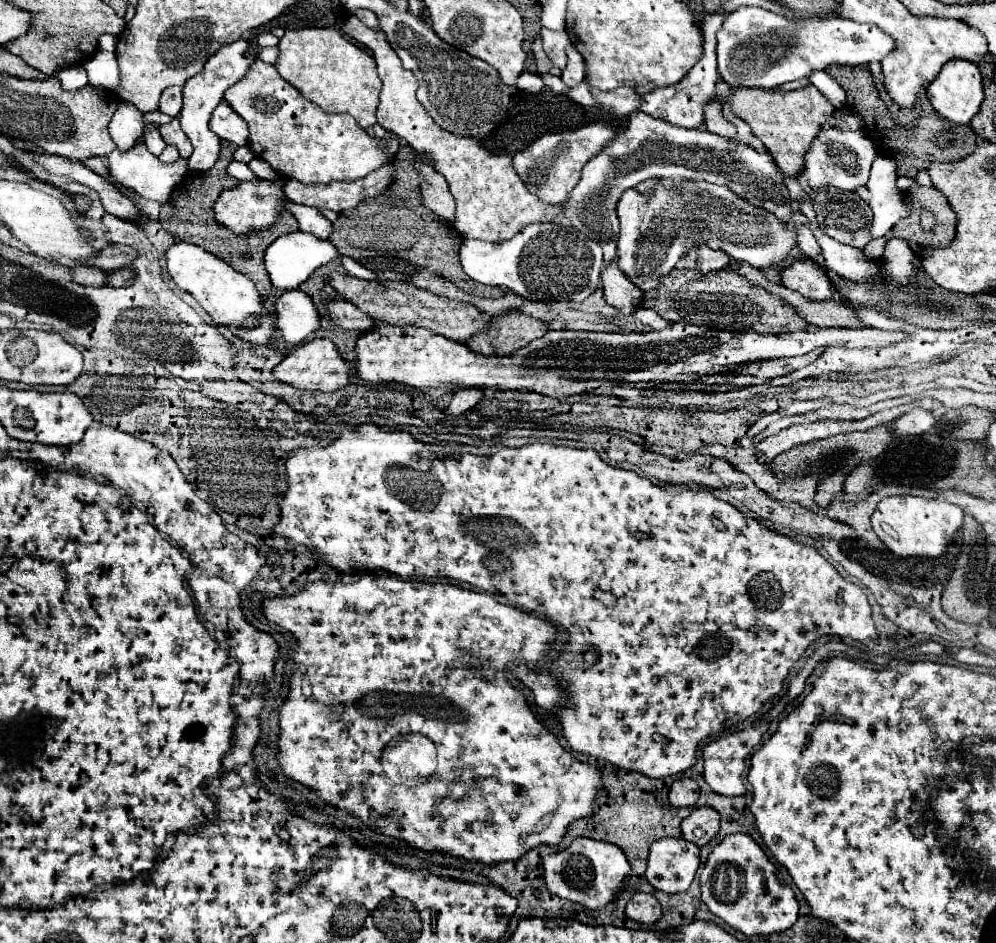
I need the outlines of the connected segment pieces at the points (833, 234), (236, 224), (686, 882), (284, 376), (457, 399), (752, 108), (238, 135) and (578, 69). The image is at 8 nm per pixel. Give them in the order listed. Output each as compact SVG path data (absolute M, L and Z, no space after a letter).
M828 188L828 192L814 192L812 202L818 224L830 238L860 250L870 242L872 210L856 192Z
M258 180L258 182L240 182L234 188L224 190L214 202L214 218L218 224L230 228L234 234L250 234L256 230L268 230L278 220L278 216L286 210L284 202L284 180Z
M664 838L652 844L646 880L666 894L686 892L700 864L700 850L684 838Z
M316 338L316 340L306 342L304 346L298 346L290 354L286 354L286 358L274 368L274 378L278 382L290 384L298 390L332 392L332 390L342 388L350 382L350 368L352 368L352 362L346 362L346 360L340 358L340 354L336 352L336 346L332 344L332 340Z
M460 390L454 394L452 402L448 404L448 408L444 410L448 416L460 416L464 412L468 412L470 408L474 408L480 400L482 400L482 392L476 392L476 390Z
M812 84L792 90L792 92L776 92L776 90L762 90L762 88L736 88L728 104L732 112L736 112L742 120L750 124L754 136L762 140L766 150L774 156L776 164L788 178L800 176L800 172L804 170L804 154L810 150L812 140L818 136L820 128L828 124L828 116L834 112L834 106Z
M224 102L214 110L210 120L210 130L220 140L226 140L234 146L248 144L248 124L244 124L244 120L236 116L236 112L232 112L232 108L228 108L228 104Z
M574 45L568 46L568 64L562 70L562 76L560 78L570 88L572 86L578 86L584 80L584 58L580 56L580 52L576 50Z

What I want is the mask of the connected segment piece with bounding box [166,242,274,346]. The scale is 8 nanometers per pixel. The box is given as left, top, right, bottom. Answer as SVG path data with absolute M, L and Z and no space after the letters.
M186 242L172 244L166 250L166 270L176 286L192 294L194 300L212 316L216 326L228 328L234 336L252 346L268 344L274 326L274 312L270 314L270 306L264 304L252 280L248 280L244 274L238 274L228 264L222 264L220 258L206 252L204 248Z

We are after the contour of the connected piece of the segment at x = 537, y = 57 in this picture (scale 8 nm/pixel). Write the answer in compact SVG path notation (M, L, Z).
M538 40L534 42L532 52L534 52L534 62L536 62L536 72L538 72L538 74L546 74L546 72L552 68L552 62L550 62L550 60L548 60L548 56L544 54L542 44L538 46Z

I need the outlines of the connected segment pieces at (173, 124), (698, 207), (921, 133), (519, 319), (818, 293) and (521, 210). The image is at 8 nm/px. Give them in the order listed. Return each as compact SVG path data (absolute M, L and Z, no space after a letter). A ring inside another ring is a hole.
M175 117L170 123L160 126L159 130L167 144L178 148L180 158L190 158L190 154L192 154L192 144L190 144L190 140L186 138L186 134L184 134L181 129L178 118Z
M702 180L678 182L678 184L680 184L680 192L660 192L656 200L644 200L640 192L636 192L634 188L628 188L616 204L616 214L620 220L616 262L618 262L618 268L626 274L626 278L632 280L632 284L636 284L640 290L658 288L660 278L668 276L668 272L676 266L676 262L684 256L684 252L688 252L688 244L692 244L692 240L704 240L704 244L708 244L710 248L720 248L722 252L728 252L730 258L744 260L754 268L768 268L774 262L782 262L796 246L794 226L790 228L770 212L750 206L746 200L740 200L738 196L734 196L730 188L704 184Z
M830 66L826 70L844 90L846 90L846 108L850 112L860 114L864 122L864 132L878 146L878 152L896 160L898 176L916 178L920 170L928 170L932 162L958 162L974 152L976 134L970 126L952 126L940 114L924 116L916 122L914 130L902 128L896 120L892 120L886 104L880 100L878 90L872 82L870 70L866 66Z
M510 312L492 318L492 324L484 332L472 336L466 346L472 352L480 352L484 356L510 356L512 352L528 346L532 340L544 336L548 330L548 322L520 312Z
M796 260L788 268L782 270L782 284L790 290L800 292L808 300L830 300L834 296L834 288L828 276L822 276L824 268L814 260Z
M350 16L346 20L344 32L352 36L356 42L370 48L378 64L378 76L384 84L380 92L380 106L376 112L378 124L398 134L416 152L428 152L432 156L434 170L438 170L448 180L450 192L456 198L454 226L464 238L476 238L500 244L516 236L528 224L552 222L556 216L562 214L564 210L562 204L544 204L538 196L526 190L524 182L516 176L512 168L510 156L496 156L486 148L482 148L480 142L472 138L454 136L432 124L432 118L428 116L428 112L420 108L420 102L416 100L416 90L418 90L416 78L412 76L412 72L402 68L400 58L386 44L382 32L370 30L356 16Z

